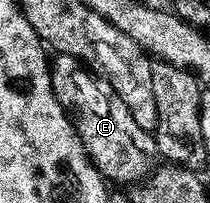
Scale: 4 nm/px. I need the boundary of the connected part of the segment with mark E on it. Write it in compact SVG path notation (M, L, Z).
M57 53L52 58L49 74L51 75L51 87L55 91L55 99L59 99L59 103L69 114L69 118L73 121L73 130L79 135L87 155L93 161L93 166L100 171L106 182L118 181L116 183L118 186L129 187L136 182L144 181L157 168L159 154L156 136L143 131L143 127L139 127L139 123L135 123L131 111L127 111L127 103L123 103L123 99L119 99L117 92L106 83L104 77L94 75L84 61L66 53Z

